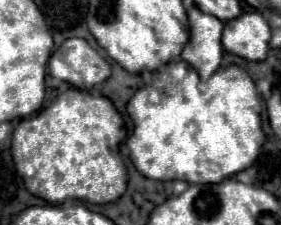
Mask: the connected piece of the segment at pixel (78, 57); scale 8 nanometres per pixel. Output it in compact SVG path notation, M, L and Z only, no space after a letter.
M69 38L53 52L49 74L79 90L89 90L111 76L111 66L83 38Z

